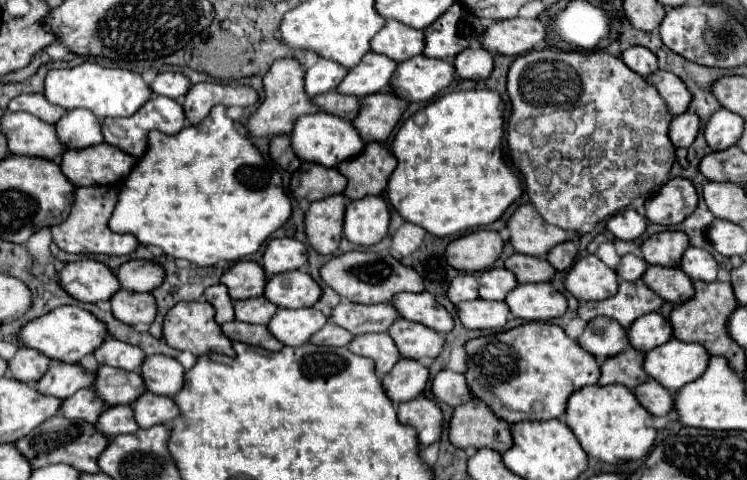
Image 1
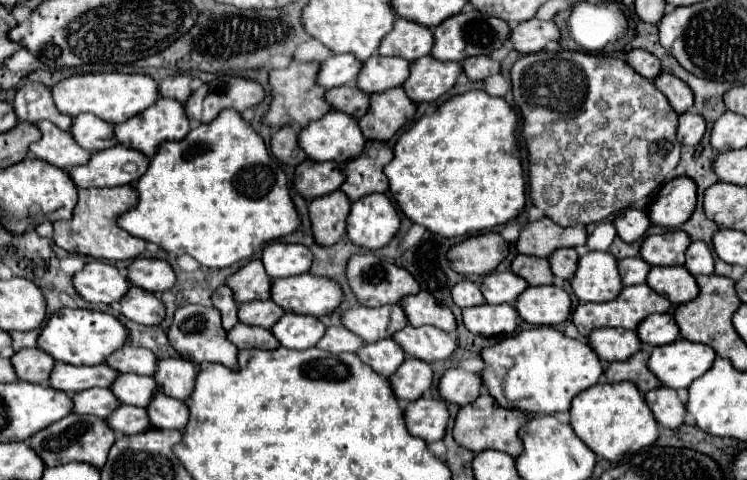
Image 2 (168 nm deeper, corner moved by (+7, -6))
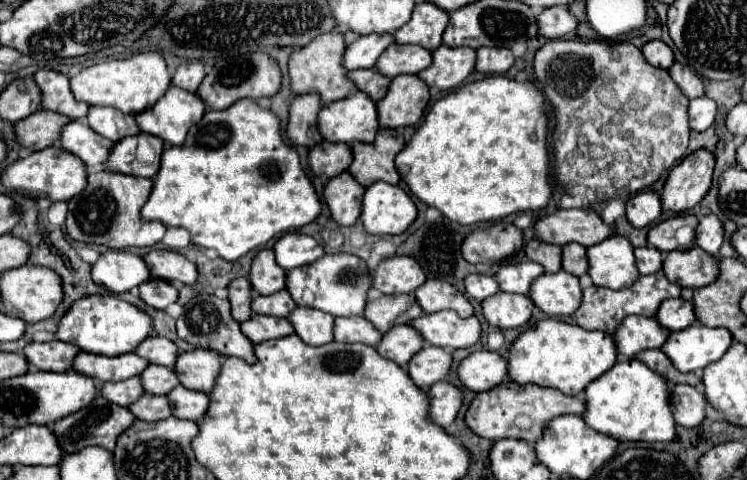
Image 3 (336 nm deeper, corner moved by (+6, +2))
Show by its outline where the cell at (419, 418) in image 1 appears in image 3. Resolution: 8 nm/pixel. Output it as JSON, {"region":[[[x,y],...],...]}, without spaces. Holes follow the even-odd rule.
{"region":[[[436,382],[428,388],[430,398],[430,416],[442,428],[448,428],[460,412],[462,406],[462,390],[450,382]]]}

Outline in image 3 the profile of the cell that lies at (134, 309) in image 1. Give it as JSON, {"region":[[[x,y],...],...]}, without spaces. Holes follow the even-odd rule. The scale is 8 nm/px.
{"region":[[[150,278],[140,284],[140,298],[154,308],[166,308],[168,304],[178,300],[178,288],[172,282]]]}

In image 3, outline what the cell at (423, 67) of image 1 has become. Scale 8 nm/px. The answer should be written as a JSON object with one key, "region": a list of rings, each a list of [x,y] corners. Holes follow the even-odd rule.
{"region":[[[442,44],[434,52],[434,62],[430,68],[418,74],[430,88],[448,90],[454,86],[460,86],[476,64],[476,50],[472,48],[448,48]]]}

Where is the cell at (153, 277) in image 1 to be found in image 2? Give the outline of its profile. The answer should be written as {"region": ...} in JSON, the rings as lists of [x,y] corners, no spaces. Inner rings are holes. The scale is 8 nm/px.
{"region":[[[135,258],[127,270],[127,280],[131,286],[143,288],[147,292],[163,292],[175,284],[175,272],[163,260]]]}

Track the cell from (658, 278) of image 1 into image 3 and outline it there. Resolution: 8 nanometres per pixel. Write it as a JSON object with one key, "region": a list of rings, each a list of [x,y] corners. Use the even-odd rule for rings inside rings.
{"region":[[[692,246],[690,250],[672,250],[664,254],[664,274],[682,288],[702,288],[712,284],[720,270],[712,254]]]}

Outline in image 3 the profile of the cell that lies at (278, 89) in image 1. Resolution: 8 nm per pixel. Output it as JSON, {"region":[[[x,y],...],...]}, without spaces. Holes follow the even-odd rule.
{"region":[[[328,32],[322,34],[318,38],[314,38],[314,42],[310,42],[308,46],[296,50],[290,56],[290,80],[292,80],[292,90],[294,94],[308,94],[318,90],[322,96],[322,102],[334,102],[334,100],[342,100],[346,96],[350,96],[352,92],[356,92],[356,86],[346,78],[346,68],[342,68],[342,54],[346,50],[346,42],[344,42],[344,34],[340,32]]]}

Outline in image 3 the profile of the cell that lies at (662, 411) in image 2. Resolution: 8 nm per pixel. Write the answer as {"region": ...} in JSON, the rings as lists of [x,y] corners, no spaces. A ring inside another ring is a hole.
{"region":[[[678,384],[672,390],[672,414],[680,426],[692,428],[704,420],[706,396],[688,384]]]}

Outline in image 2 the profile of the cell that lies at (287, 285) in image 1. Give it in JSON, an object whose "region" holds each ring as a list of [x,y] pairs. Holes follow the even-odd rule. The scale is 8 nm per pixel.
{"region":[[[299,274],[271,284],[271,300],[285,312],[321,316],[329,314],[341,302],[341,288],[327,278]]]}

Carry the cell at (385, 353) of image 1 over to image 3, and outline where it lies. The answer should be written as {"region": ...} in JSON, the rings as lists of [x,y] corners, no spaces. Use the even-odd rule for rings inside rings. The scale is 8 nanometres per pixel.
{"region":[[[394,326],[382,336],[382,342],[376,346],[376,350],[388,358],[394,360],[398,366],[406,370],[410,358],[424,346],[422,334],[416,330],[410,330],[410,326]]]}

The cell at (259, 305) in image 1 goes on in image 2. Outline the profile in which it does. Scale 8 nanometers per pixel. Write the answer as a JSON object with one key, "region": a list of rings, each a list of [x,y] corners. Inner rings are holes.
{"region":[[[257,300],[257,302],[247,302],[239,306],[239,322],[249,324],[249,326],[261,326],[261,328],[271,328],[281,316],[285,314],[283,308],[279,308],[271,300]]]}

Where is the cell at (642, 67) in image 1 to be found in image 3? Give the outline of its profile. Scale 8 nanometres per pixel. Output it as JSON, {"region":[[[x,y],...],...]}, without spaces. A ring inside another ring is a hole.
{"region":[[[652,40],[642,48],[644,58],[658,68],[670,68],[674,64],[674,52],[668,44],[664,44],[662,40]]]}

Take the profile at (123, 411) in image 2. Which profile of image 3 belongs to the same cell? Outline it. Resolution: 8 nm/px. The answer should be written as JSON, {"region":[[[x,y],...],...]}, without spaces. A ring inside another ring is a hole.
{"region":[[[144,394],[128,408],[134,412],[136,418],[146,422],[156,422],[172,416],[172,402],[168,400],[168,396],[158,396],[158,394]]]}

